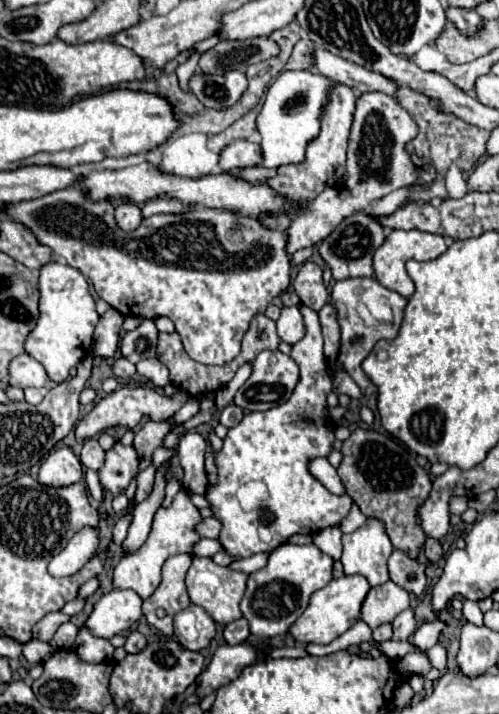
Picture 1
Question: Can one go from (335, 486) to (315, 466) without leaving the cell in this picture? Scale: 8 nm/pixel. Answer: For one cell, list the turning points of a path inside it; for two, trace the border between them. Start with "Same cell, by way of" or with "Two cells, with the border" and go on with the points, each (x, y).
Same cell, by way of (325, 476)

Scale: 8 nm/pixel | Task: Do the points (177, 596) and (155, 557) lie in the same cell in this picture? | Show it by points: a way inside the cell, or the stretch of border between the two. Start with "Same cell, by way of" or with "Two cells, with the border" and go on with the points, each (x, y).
Two cells, with the border (143, 601), (149, 598), (154, 593), (154, 590), (157, 590), (158, 584), (161, 582), (161, 569), (164, 562), (170, 556), (181, 553), (193, 555)

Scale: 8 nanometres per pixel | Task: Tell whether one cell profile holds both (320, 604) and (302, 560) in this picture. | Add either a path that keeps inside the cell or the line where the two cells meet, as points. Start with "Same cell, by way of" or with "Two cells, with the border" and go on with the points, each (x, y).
Two cells, with the border (288, 633), (291, 625), (299, 619), (308, 607), (311, 595), (314, 592), (320, 591), (320, 588), (324, 588), (333, 579)

